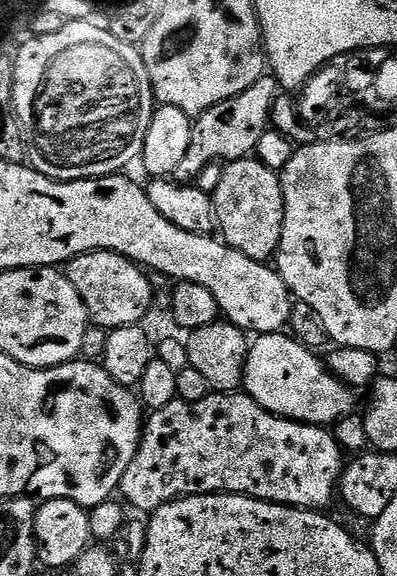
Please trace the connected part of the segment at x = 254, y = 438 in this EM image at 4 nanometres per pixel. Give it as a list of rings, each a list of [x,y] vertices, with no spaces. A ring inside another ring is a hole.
[[[212,393],[200,401],[192,401],[191,403],[177,398],[173,403],[164,405],[162,411],[153,412],[145,420],[142,444],[138,446],[136,457],[132,457],[132,465],[128,465],[128,469],[124,473],[120,495],[131,508],[134,506],[136,510],[146,511],[145,513],[153,513],[166,503],[170,503],[174,499],[183,499],[189,495],[220,494],[247,495],[253,499],[263,499],[269,503],[282,503],[286,507],[301,507],[307,511],[322,511],[339,494],[344,470],[344,458],[342,459],[342,455],[344,456],[344,449],[334,438],[333,430],[324,427],[313,427],[310,423],[298,423],[295,419],[284,418],[283,415],[273,415],[270,411],[264,410],[252,396],[245,393]]]

